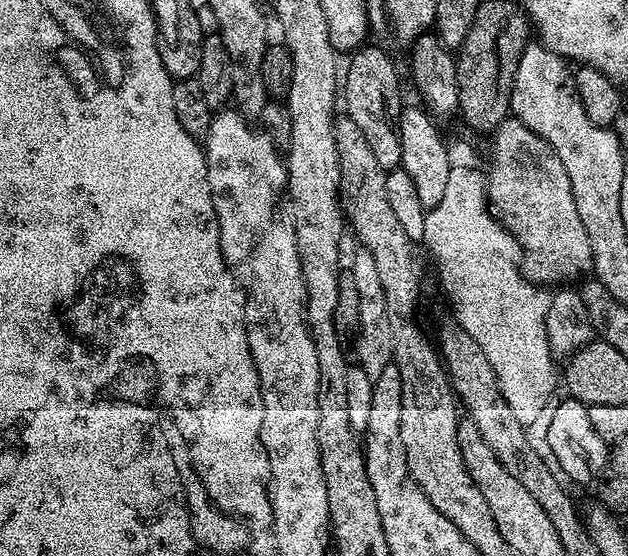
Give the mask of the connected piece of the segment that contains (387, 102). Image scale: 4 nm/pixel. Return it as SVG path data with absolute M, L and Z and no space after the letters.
M363 46L349 57L351 68L344 72L345 115L356 122L360 134L368 142L376 162L384 170L397 168L402 163L400 138L398 137L398 113L404 107L402 88L398 85L398 72L394 60L382 48Z

